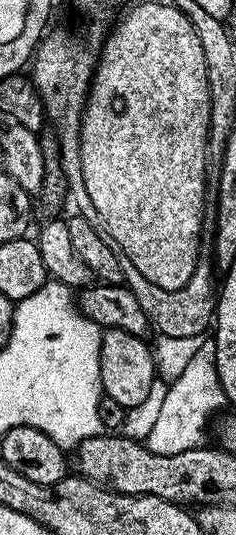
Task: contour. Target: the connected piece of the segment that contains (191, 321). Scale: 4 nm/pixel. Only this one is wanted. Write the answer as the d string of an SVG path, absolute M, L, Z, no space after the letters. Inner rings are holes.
M122 258L122 273L124 284L137 297L138 304L148 317L148 322L154 328L157 327L158 334L169 337L193 337L203 335L206 332L205 329L208 330L212 326L217 302L217 287L216 284L213 285L213 275L207 265L201 265L180 290L161 289L160 286L153 285L126 258ZM147 291L155 291L155 311L151 311L151 295L147 295ZM143 299L147 299L147 303L143 303Z

